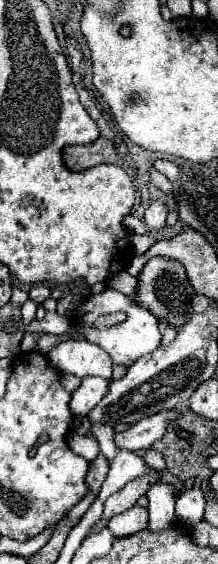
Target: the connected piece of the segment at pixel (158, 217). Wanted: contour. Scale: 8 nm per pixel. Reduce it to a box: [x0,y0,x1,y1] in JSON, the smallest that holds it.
[143,200,167,232]

